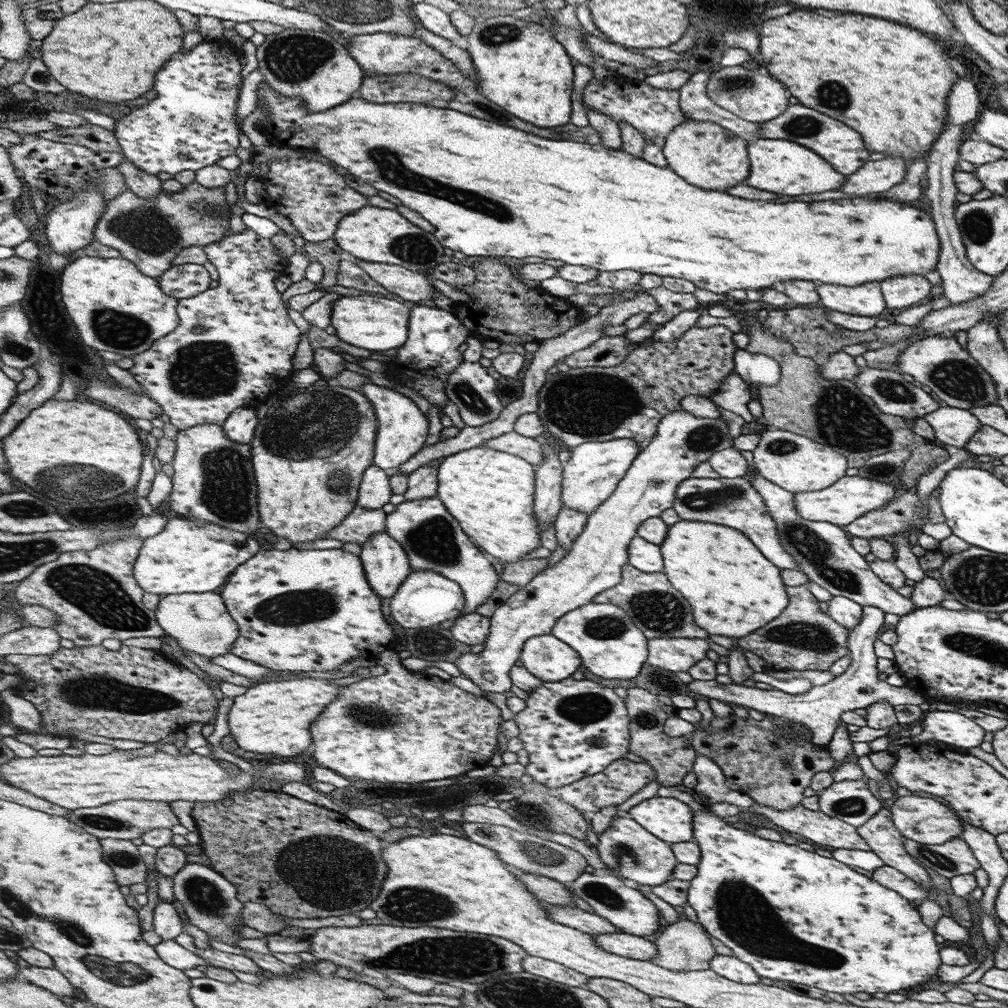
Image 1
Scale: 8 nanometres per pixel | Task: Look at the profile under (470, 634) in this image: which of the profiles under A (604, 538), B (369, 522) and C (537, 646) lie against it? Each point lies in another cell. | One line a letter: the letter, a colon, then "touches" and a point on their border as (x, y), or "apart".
A: touches (488, 631)
B: apart
C: apart

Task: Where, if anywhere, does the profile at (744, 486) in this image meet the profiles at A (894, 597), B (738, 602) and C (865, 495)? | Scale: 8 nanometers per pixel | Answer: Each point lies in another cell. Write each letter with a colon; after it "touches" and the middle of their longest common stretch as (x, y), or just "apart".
A: touches (775, 522)
B: touches (739, 531)
C: apart

